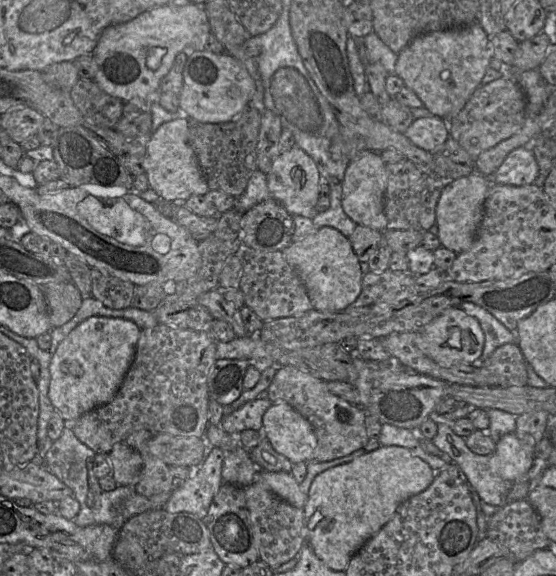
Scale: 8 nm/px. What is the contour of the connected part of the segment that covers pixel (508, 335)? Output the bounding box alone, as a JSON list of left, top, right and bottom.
[460,302,517,367]

